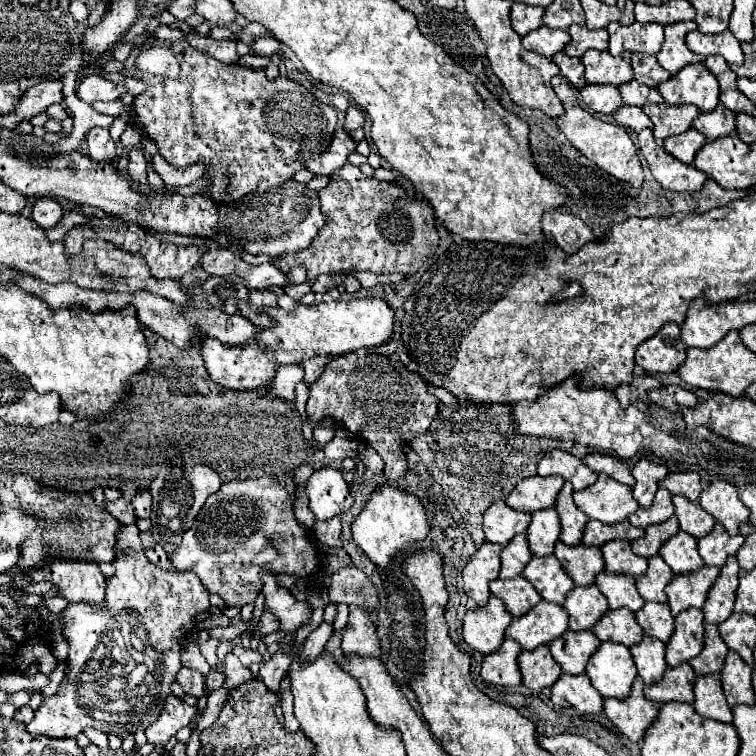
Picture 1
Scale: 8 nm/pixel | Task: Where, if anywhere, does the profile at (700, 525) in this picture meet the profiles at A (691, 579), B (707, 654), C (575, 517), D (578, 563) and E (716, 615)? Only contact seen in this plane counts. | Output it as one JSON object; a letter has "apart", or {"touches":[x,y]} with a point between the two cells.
{"A":"apart","B":"apart","C":"apart","D":"apart","E":"apart"}

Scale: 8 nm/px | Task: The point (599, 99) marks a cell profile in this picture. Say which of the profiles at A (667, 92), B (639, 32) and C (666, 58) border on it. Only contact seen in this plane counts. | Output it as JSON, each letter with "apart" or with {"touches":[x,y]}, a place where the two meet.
{"A":"apart","B":"apart","C":"apart"}

